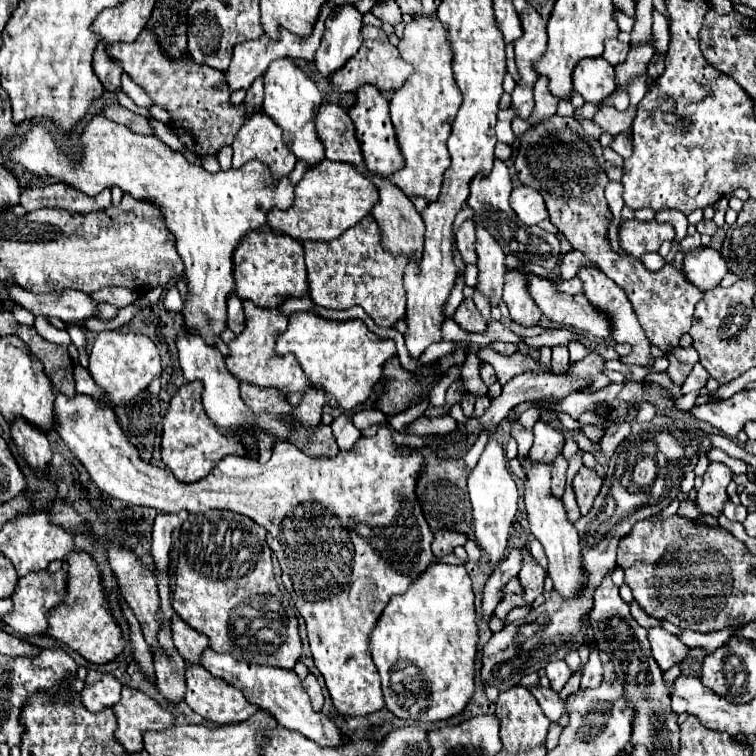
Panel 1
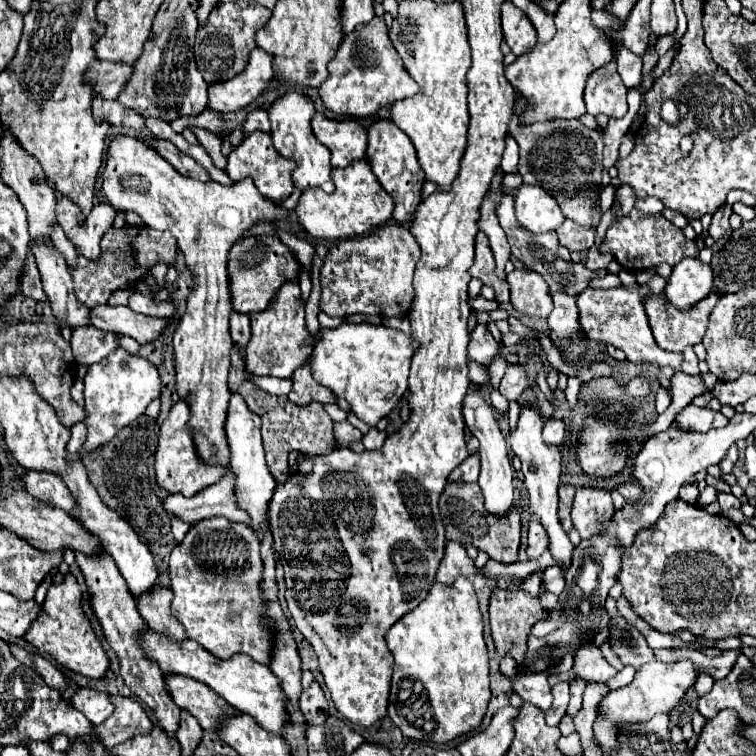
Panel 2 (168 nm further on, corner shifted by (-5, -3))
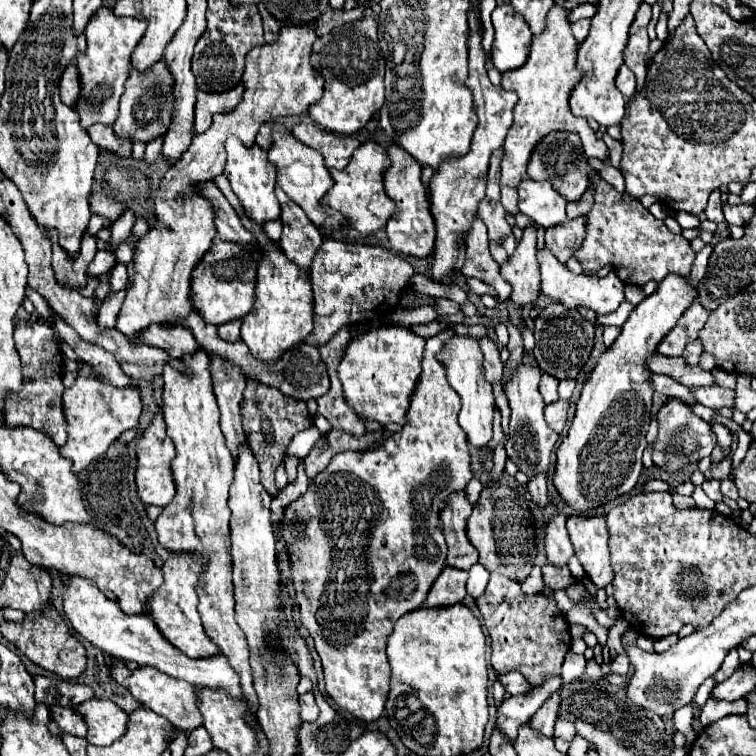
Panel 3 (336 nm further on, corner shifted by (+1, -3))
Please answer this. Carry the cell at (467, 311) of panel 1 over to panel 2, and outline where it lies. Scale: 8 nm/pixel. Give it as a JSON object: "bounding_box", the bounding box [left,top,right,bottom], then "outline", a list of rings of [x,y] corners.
{"bounding_box":[468,323,498,363],"outline":[[[478,323],[470,331],[470,343],[468,343],[468,357],[476,363],[490,363],[494,355],[498,353],[498,343],[494,341],[492,333],[484,323]]]}

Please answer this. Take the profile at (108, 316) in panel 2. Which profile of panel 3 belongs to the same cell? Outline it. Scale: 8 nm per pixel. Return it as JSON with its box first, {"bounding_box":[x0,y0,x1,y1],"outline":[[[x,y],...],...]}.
{"bounding_box":[142,325,202,359],"outline":[[[150,325],[142,333],[142,341],[150,347],[164,349],[174,359],[186,357],[186,353],[194,353],[194,349],[202,349],[194,339],[192,331],[186,327],[170,327],[170,325]]]}

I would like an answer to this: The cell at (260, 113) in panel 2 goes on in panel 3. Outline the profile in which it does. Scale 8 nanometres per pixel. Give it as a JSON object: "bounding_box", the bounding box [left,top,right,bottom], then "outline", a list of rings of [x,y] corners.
{"bounding_box":[256,125,272,151],"outline":[[[262,125],[262,127],[260,127],[260,133],[258,133],[258,137],[256,137],[256,143],[258,143],[260,149],[268,151],[268,147],[270,147],[270,143],[272,143],[272,127],[270,127],[270,125]]]}

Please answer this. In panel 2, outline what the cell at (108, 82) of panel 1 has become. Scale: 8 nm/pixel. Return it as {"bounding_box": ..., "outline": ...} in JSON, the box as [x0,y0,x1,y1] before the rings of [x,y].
{"bounding_box":[92,97,124,125],"outline":[[[94,97],[92,111],[96,115],[96,121],[124,125],[124,105],[120,105],[120,101],[104,101],[102,97]]]}

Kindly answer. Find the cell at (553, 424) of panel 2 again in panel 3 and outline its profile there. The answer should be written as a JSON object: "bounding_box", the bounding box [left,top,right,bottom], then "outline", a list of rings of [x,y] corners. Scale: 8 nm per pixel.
{"bounding_box":[544,399,570,433],"outline":[[[558,399],[558,401],[550,403],[550,405],[546,405],[546,409],[544,409],[546,423],[548,423],[556,433],[562,433],[564,425],[566,425],[568,405],[570,405],[570,401],[566,401],[566,399]]]}

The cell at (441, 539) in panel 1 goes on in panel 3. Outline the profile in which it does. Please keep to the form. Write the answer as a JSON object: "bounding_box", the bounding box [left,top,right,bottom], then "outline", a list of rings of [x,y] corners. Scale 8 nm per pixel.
{"bounding_box":[424,567,468,609],"outline":[[[446,567],[438,581],[432,585],[424,607],[438,609],[438,607],[450,607],[456,603],[462,603],[466,597],[466,579],[468,571]]]}

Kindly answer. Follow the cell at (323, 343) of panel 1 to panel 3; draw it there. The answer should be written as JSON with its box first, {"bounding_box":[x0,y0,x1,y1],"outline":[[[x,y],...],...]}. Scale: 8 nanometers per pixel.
{"bounding_box":[338,327,426,425],"outline":[[[382,327],[352,339],[338,367],[346,403],[360,415],[378,423],[406,425],[406,409],[422,373],[422,351],[426,339],[402,327]]]}

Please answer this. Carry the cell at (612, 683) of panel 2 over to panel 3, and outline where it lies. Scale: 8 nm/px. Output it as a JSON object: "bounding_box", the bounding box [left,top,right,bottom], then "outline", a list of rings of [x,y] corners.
{"bounding_box":[562,653,586,685],"outline":[[[568,653],[566,659],[564,659],[564,665],[562,665],[562,679],[564,679],[564,685],[572,683],[574,679],[580,679],[584,675],[584,669],[586,669],[586,659],[584,655],[576,655],[576,653]]]}

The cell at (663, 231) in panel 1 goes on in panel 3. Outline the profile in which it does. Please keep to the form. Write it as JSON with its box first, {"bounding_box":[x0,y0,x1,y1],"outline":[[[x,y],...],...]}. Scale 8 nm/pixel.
{"bounding_box":[574,167,694,287],"outline":[[[588,167],[590,187],[594,187],[594,205],[586,215],[586,235],[584,243],[574,257],[584,267],[584,273],[596,273],[606,265],[612,265],[626,285],[644,287],[648,281],[660,283],[666,275],[690,275],[694,263],[694,251],[690,243],[680,235],[672,233],[664,221],[650,215],[646,207],[628,193],[618,193],[610,183],[606,183],[594,167]]]}

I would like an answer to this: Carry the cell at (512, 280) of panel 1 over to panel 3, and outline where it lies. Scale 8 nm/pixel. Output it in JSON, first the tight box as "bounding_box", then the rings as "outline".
{"bounding_box":[502,225,540,307],"outline":[[[528,225],[514,255],[510,255],[502,267],[502,277],[512,285],[512,301],[524,307],[530,301],[536,301],[540,295],[540,273],[536,259],[536,227]]]}

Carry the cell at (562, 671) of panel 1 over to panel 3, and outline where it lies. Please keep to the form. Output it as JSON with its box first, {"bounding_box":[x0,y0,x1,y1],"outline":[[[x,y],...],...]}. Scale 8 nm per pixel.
{"bounding_box":[530,693,560,737],"outline":[[[552,693],[550,701],[546,701],[542,705],[542,709],[538,709],[538,713],[534,713],[534,717],[530,719],[530,727],[536,729],[536,731],[540,731],[546,737],[552,737],[552,733],[554,733],[554,721],[558,717],[558,707],[560,707],[558,703],[560,703],[560,695]]]}

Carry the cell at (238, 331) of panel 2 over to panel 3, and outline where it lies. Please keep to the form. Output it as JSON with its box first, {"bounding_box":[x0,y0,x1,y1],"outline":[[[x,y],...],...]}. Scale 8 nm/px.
{"bounding_box":[218,319,242,341],"outline":[[[240,319],[220,325],[218,327],[218,337],[222,337],[224,341],[238,341],[240,339],[240,325],[242,325]]]}

